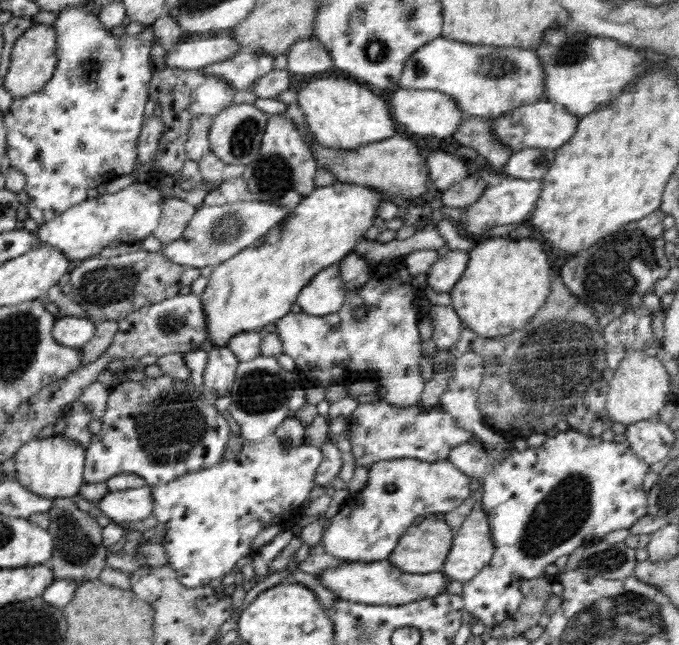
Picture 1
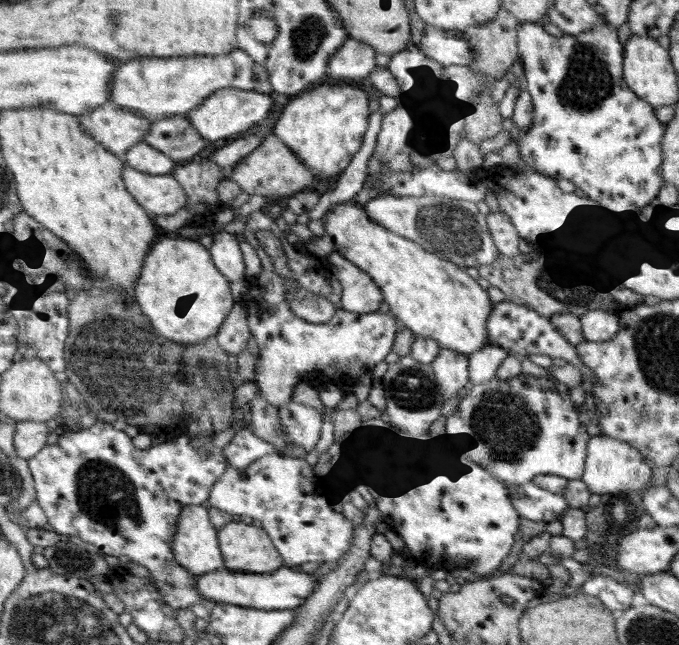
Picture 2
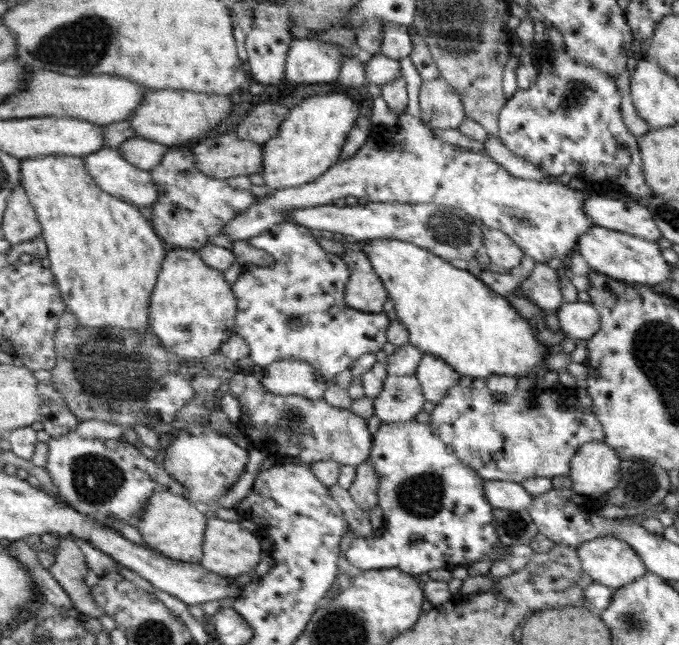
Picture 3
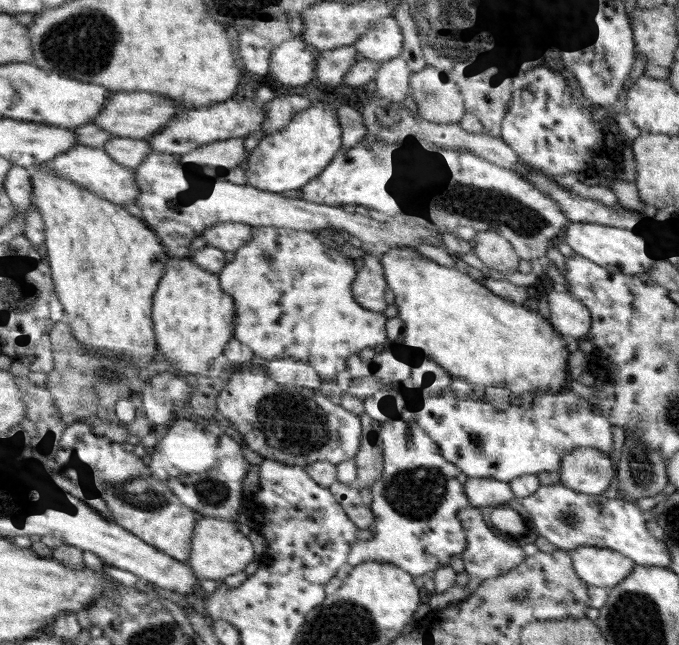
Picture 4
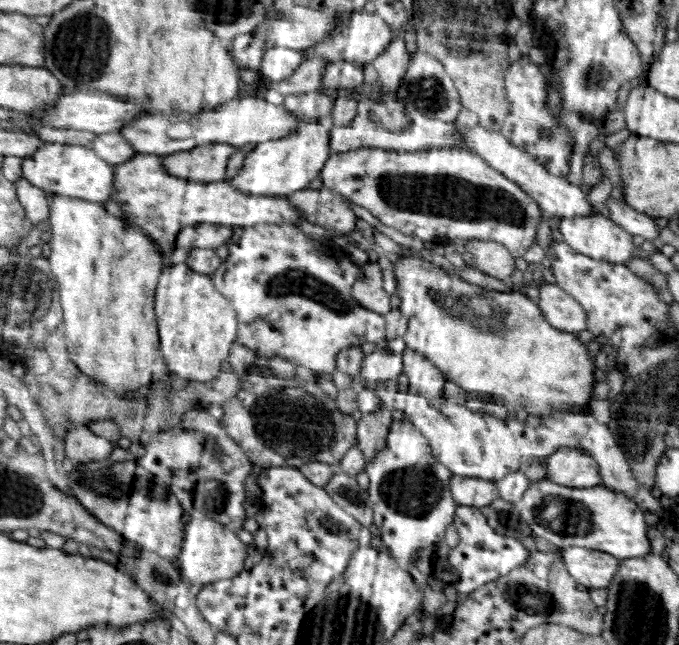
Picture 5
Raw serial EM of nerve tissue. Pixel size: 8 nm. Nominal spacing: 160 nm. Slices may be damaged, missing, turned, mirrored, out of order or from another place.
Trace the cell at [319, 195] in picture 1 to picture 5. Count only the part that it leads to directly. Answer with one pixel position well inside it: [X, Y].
[493, 343]

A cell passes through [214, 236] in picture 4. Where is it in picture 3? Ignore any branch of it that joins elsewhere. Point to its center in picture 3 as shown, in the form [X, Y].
[547, 219]

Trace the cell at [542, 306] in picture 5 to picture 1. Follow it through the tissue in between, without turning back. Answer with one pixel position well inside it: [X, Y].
[70, 332]

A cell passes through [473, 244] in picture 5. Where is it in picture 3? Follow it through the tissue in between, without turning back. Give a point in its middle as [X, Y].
[503, 251]

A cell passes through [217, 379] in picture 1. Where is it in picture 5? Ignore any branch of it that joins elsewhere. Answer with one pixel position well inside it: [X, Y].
[426, 379]

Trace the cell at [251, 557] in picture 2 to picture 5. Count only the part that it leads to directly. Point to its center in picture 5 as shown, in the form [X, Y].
[210, 553]

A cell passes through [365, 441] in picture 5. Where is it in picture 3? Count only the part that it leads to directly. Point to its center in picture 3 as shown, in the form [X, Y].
[364, 491]

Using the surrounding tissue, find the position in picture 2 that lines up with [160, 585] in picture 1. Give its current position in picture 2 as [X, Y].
[518, 585]

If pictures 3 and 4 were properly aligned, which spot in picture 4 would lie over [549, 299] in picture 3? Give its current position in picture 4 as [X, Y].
[549, 299]

